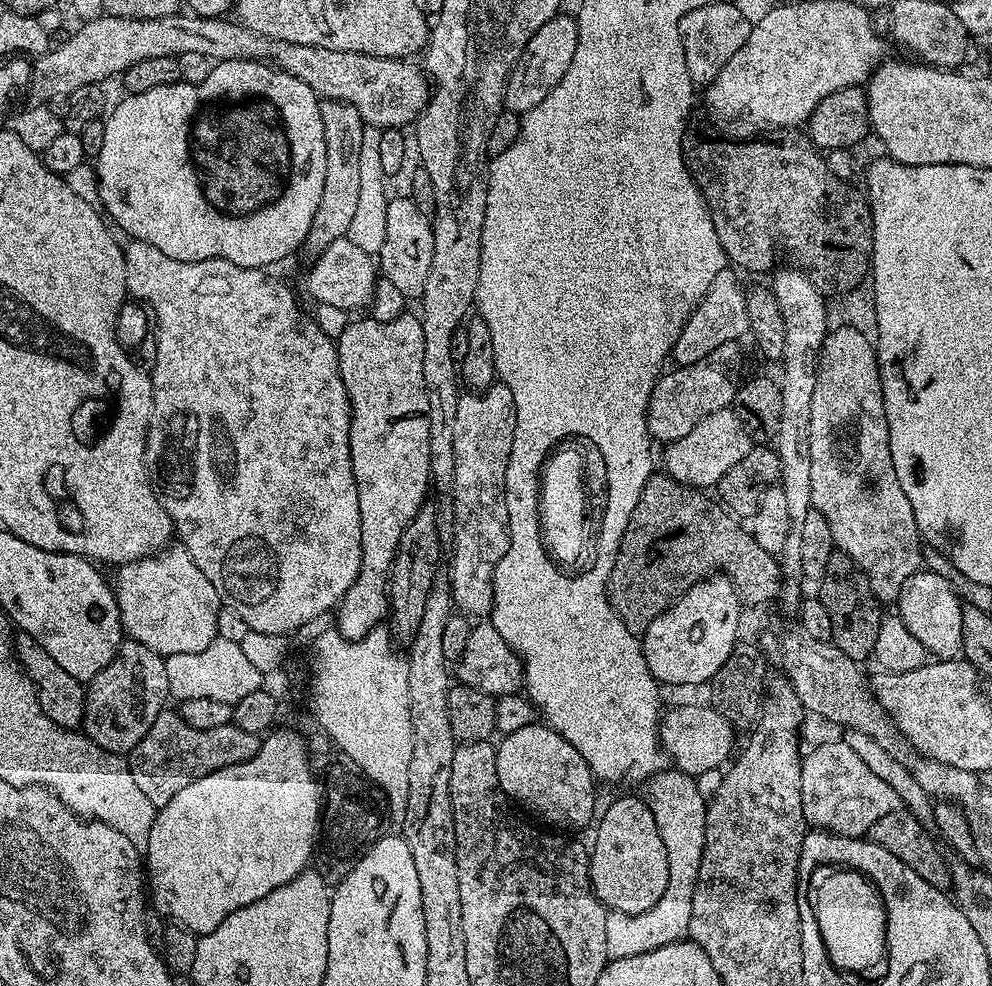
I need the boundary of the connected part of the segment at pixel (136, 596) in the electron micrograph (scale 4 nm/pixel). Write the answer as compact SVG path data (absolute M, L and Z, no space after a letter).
M179 542L169 543L162 547L155 556L146 556L143 560L135 560L129 564L121 564L115 569L114 591L120 621L124 623L125 633L131 639L142 642L142 646L150 646L158 655L165 657L170 654L198 654L198 650L206 650L210 642L218 639L216 623L222 601L218 590L198 570L194 558L190 558L190 550L186 550Z

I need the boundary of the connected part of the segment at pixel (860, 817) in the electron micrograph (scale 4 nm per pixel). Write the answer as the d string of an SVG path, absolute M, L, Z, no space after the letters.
M836 738L829 744L820 744L803 753L802 766L802 814L805 825L821 832L834 832L838 836L863 837L878 822L878 818L897 811L901 807L898 794L878 774L872 773L846 746Z

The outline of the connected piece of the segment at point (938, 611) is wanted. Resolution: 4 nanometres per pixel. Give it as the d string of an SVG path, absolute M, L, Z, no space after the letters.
M927 570L914 573L906 578L898 598L894 601L894 608L906 630L910 630L910 634L914 634L918 642L922 642L929 657L936 660L955 660L963 653L962 600L956 597L956 592L946 577Z

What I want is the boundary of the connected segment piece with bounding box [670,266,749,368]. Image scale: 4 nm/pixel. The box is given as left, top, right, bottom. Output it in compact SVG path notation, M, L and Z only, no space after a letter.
M724 267L710 282L710 290L698 302L698 306L689 314L687 322L682 326L678 338L672 344L671 359L679 367L694 366L694 362L702 362L718 346L736 344L743 336L749 335L748 315L746 314L746 288L740 285L737 273L731 267Z

